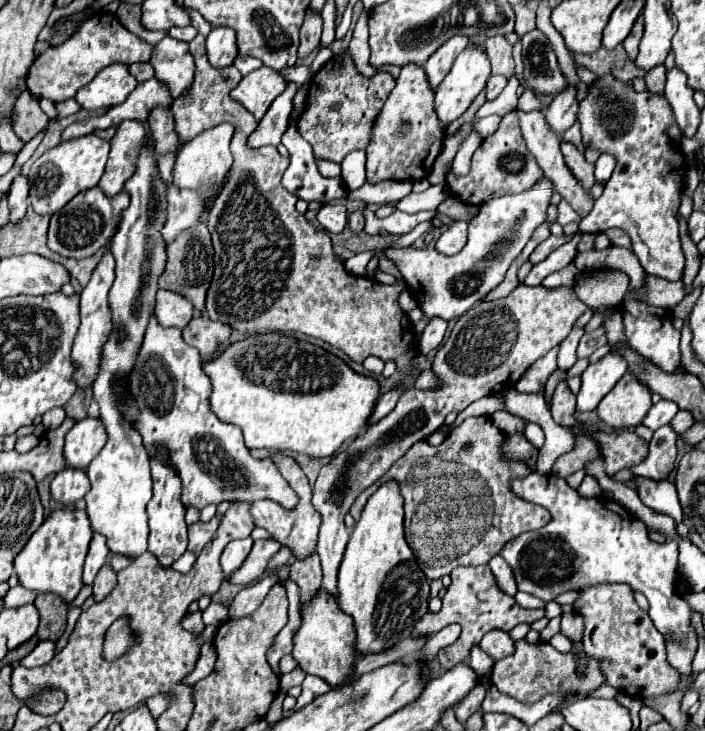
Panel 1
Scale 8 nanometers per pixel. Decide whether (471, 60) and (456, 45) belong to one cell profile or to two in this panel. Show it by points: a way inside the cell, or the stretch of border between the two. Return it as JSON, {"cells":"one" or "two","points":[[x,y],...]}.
{"cells":"two","points":[[435,92],[440,83],[444,82],[446,75],[452,70],[456,57],[463,54],[469,44]]}

